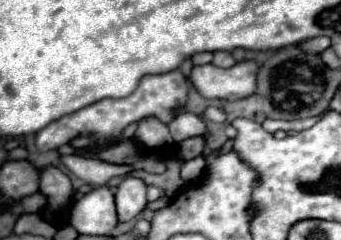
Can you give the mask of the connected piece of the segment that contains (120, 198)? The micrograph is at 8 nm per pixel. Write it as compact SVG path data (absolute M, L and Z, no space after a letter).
M125 177L123 183L117 187L115 205L117 205L117 219L119 223L135 219L147 205L145 199L145 183L135 177Z

